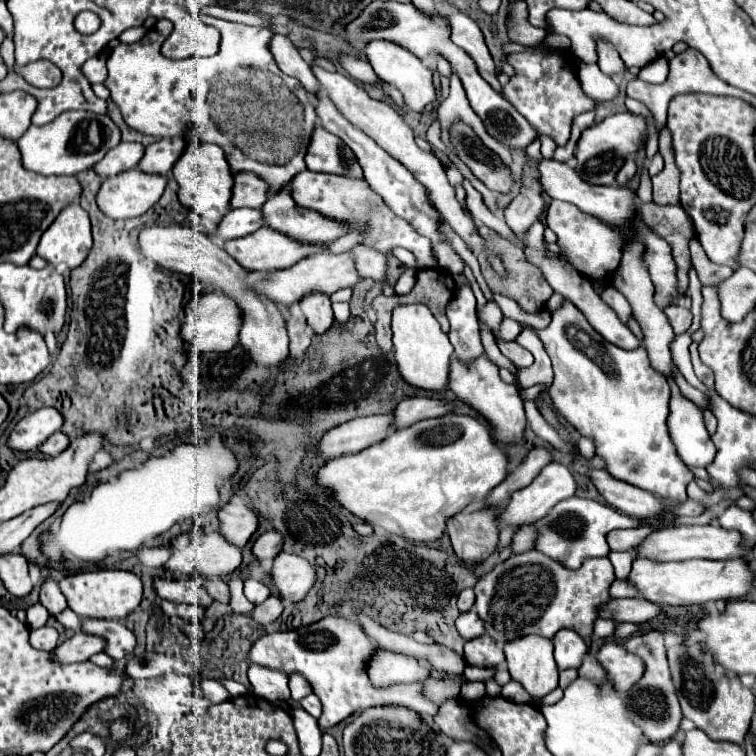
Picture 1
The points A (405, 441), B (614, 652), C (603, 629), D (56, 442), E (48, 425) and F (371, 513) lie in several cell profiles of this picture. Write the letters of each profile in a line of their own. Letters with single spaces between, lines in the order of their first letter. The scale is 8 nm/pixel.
A F
B
C
D
E

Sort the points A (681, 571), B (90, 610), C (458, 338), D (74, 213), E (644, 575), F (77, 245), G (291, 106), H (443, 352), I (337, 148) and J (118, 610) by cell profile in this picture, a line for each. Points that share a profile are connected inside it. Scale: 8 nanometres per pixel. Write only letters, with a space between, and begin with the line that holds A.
A E
B J
C
D F
G
H
I

